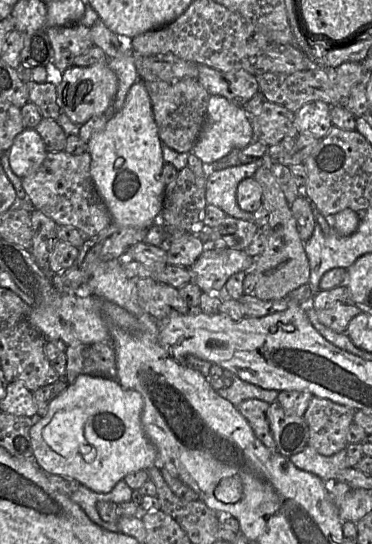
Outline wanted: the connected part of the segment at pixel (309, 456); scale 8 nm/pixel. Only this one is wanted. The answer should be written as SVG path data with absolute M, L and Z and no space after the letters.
M307 446L289 459L298 469L312 473L325 482L337 481L338 473L348 467L346 448L332 456L323 456L312 446Z

